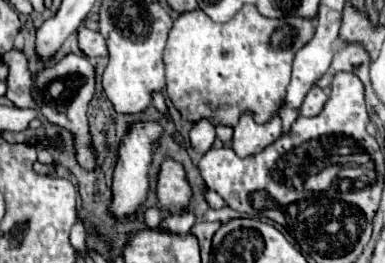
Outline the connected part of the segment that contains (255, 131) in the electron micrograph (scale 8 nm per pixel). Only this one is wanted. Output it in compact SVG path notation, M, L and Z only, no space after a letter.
M244 113L240 117L240 123L234 127L232 149L236 151L238 157L248 157L272 145L280 135L282 123L278 121L278 117L274 117L266 125L258 125L250 113Z

